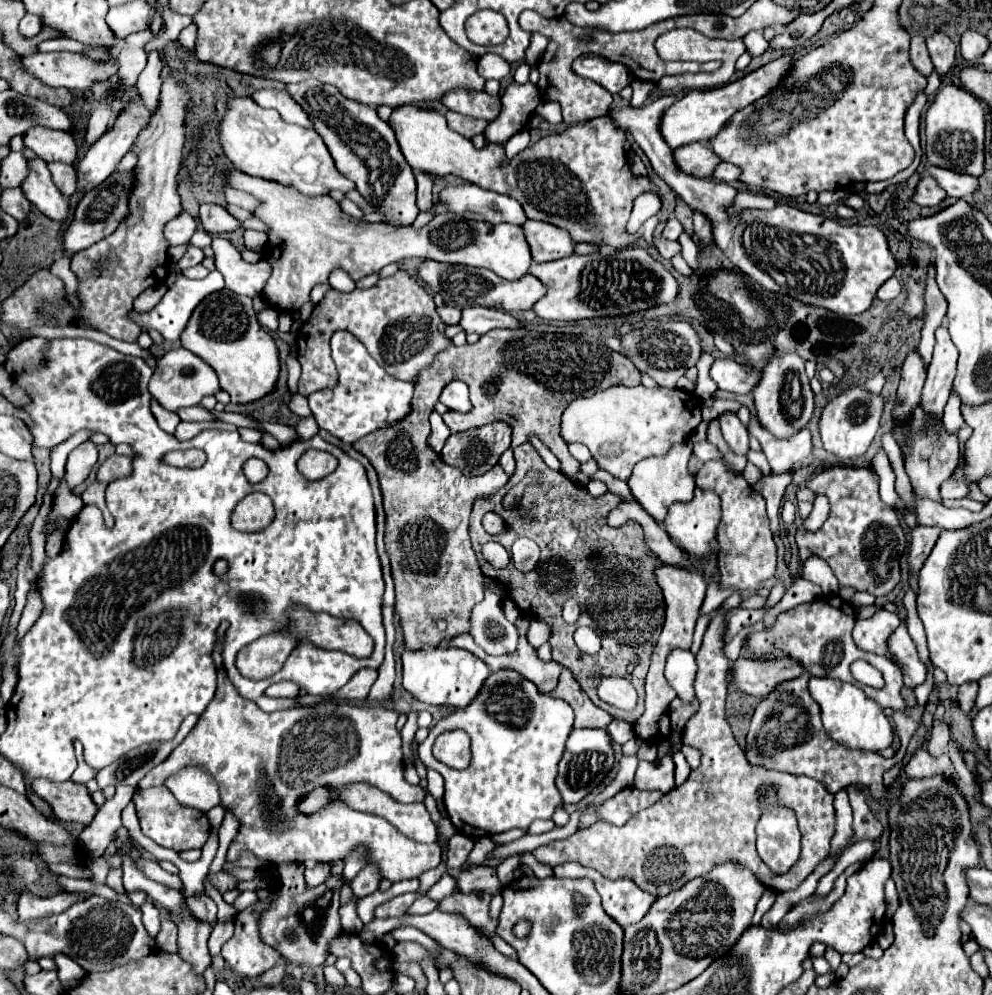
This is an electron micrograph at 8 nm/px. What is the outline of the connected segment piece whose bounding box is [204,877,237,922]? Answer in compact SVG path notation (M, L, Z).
M207 877L204 878L204 887L206 889L206 894L208 894L217 905L217 919L223 922L232 921L237 914L236 909L223 900L222 895L217 889L214 889L214 887L210 885Z

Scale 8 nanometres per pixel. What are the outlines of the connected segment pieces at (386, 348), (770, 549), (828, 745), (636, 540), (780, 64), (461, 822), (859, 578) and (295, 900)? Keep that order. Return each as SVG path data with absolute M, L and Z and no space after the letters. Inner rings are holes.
M396 271L392 277L380 279L370 289L354 289L350 293L330 289L320 305L314 307L310 319L302 323L298 333L298 361L302 365L298 393L308 397L314 391L336 385L338 373L330 357L330 337L340 329L352 333L360 343L364 343L378 365L400 381L414 381L418 369L430 365L434 355L452 343L445 336L446 325L436 313L432 295L404 271Z
M719 421L710 422L707 439L716 445L721 454L720 460L706 462L696 475L696 487L710 489L718 493L722 501L722 523L718 529L718 567L722 573L722 587L736 589L758 589L766 579L774 575L776 569L776 543L770 531L770 523L766 517L766 501L760 493L756 493L742 477L741 470L747 464L746 456L733 453L728 447L720 428Z
M798 677L780 685L756 707L748 737L746 737L746 757L752 765L762 765L766 769L784 771L792 775L812 777L824 783L830 793L838 793L840 789L858 783L870 791L874 801L884 803L886 787L882 783L882 773L904 758L910 737L918 729L918 725L904 713L894 713L892 721L894 721L894 731L900 737L902 744L894 757L886 759L882 755L848 751L842 745L836 745L836 741L832 741L824 733L824 727L820 721L820 707L816 705L816 701L808 691L808 679Z
M530 443L518 445L514 449L514 459L516 459L516 475L526 475L530 469L538 469L540 473L546 473L546 477L542 477L540 483L528 485L526 493L530 493L530 501L518 503L514 509L504 509L502 505L504 491L496 491L492 495L476 499L470 515L470 539L480 569L486 577L490 577L492 581L498 579L506 587L508 597L514 601L514 605L522 615L530 615L552 627L548 643L552 645L556 663L568 667L574 673L574 679L580 683L580 687L586 691L586 695L592 699L594 705L604 709L604 701L596 693L600 677L594 679L588 677L592 669L600 667L602 677L632 679L632 685L638 691L636 709L622 711L612 705L606 707L614 717L634 723L644 713L644 677L650 665L650 653L658 641L664 623L664 597L654 579L654 569L662 561L652 557L652 553L648 553L648 547L642 541L642 527L638 523L628 521L620 529L612 529L606 525L608 511L620 503L618 495L608 491L602 497L594 499L582 487L558 493L560 475L548 471L540 453ZM488 511L494 511L504 519L506 523L504 533L490 535L480 527L482 515ZM516 537L528 537L538 543L542 551L538 565L532 571L520 571L514 567L514 563L510 563L506 569L492 569L480 553L482 543L498 541L510 551ZM564 577L572 577L568 579L566 587ZM568 597L576 599L576 603L580 605L580 619L574 625L566 625L562 619L564 599ZM580 625L594 627L594 631L600 635L602 639L600 653L586 655L578 651L572 633ZM630 663L634 663L634 671L628 677L626 667Z
M784 55L780 59L770 61L768 65L744 75L742 79L716 87L716 89L694 89L688 95L684 95L682 99L678 99L672 107L668 107L660 119L660 133L664 137L664 141L668 143L670 149L678 149L686 143L694 143L694 141L702 141L706 143L710 137L714 137L724 123L732 117L732 113L736 113L738 109L754 103L756 99L760 99L764 93L768 93L778 81L780 77L784 77L784 73L788 73L790 63L794 61L794 55Z
M500 669L490 673L482 689L468 707L456 709L448 717L440 719L430 729L428 739L418 747L418 755L426 767L436 769L444 777L444 807L448 811L452 825L456 827L456 833L470 839L480 839L504 833L514 827L526 829L536 819L550 819L554 809L562 805L562 797L554 781L556 781L558 761L564 751L564 743L572 731L572 721L574 721L574 711L566 701L542 693L532 681L520 677L520 673L514 669ZM450 729L464 729L470 735L472 761L468 769L460 771L444 767L444 763L436 761L432 755L432 745L436 737Z
M830 467L812 477L808 487L818 495L828 497L830 515L816 533L798 529L796 543L800 559L806 561L810 553L816 553L832 567L840 587L866 591L874 597L888 595L900 581L898 555L906 551L906 537L894 509L882 503L878 495L878 477L870 469Z
M298 863L274 865L272 873L278 879L278 893L272 905L260 915L258 921L260 939L262 943L276 949L288 963L302 965L304 969L316 969L326 959L326 947L328 947L326 925L328 929L332 929L332 933L340 931L340 917L338 917L340 891L348 881L344 879L344 875L330 873L330 877L322 885L306 889L304 873L298 869Z

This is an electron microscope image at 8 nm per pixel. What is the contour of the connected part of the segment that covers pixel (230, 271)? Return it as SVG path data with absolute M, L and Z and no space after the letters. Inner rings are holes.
M214 237L210 247L214 251L214 265L224 275L228 289L248 297L261 295L271 273L266 258L254 264L244 263L240 251L224 237Z

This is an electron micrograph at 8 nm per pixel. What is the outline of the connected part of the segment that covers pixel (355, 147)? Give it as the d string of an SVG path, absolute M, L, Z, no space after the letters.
M316 79L286 85L288 93L308 113L316 133L324 139L332 153L338 171L356 183L360 195L378 207L382 223L390 227L408 227L418 215L416 207L416 177L406 163L392 127L376 115L376 109L346 99L334 85L324 85Z

